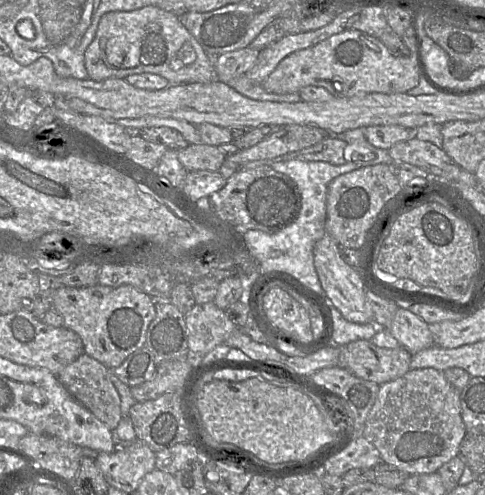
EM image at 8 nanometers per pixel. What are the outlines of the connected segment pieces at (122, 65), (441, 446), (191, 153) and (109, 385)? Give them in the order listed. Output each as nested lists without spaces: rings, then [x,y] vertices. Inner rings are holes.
[[[157,6],[104,14],[100,19],[93,41],[85,50],[84,63],[88,77],[94,81],[108,78],[125,79],[129,75],[141,73],[157,74],[166,78],[170,84],[208,83],[216,79],[213,59],[181,24],[179,16]]]
[[[434,368],[411,369],[403,376],[383,384],[380,384],[377,399],[366,419],[363,437],[371,442],[379,451],[382,461],[394,465],[408,475],[420,475],[435,473],[438,469],[454,457],[459,455],[460,444],[464,439],[467,429],[461,416],[460,392],[445,377],[444,371]]]
[[[204,143],[178,150],[178,159],[187,171],[224,171],[225,158],[217,146]]]
[[[86,353],[67,365],[59,374],[59,381],[75,400],[86,407],[111,431],[114,431],[122,419],[121,399],[118,391],[110,380],[110,369],[90,357]]]

